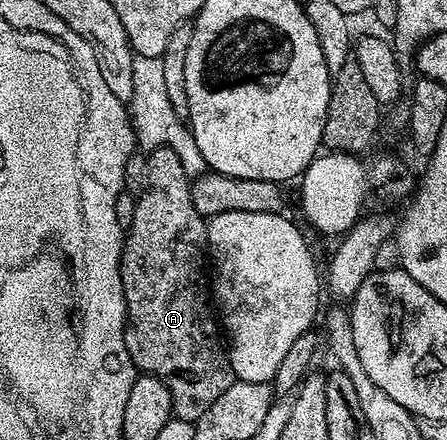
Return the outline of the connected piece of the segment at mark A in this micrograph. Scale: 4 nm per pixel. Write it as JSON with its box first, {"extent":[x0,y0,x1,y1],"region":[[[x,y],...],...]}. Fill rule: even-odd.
{"extent":[120,146,235,424],"region":[[[160,146],[156,150],[151,150],[146,154],[146,163],[148,164],[148,176],[146,177],[146,187],[137,195],[138,203],[134,206],[134,215],[131,216],[130,222],[128,218],[128,225],[124,230],[124,241],[122,244],[122,263],[120,264],[120,280],[123,282],[123,292],[124,298],[126,300],[126,329],[123,334],[123,340],[125,340],[126,347],[128,348],[128,356],[133,360],[135,369],[140,371],[143,374],[151,374],[156,376],[160,380],[164,380],[164,384],[168,388],[168,392],[172,396],[172,408],[174,409],[173,417],[179,422],[189,422],[191,424],[197,422],[200,416],[204,416],[204,412],[212,404],[212,400],[217,400],[224,392],[228,392],[228,388],[232,383],[235,382],[234,373],[230,367],[230,355],[228,353],[227,347],[224,345],[223,339],[222,342],[218,339],[218,330],[220,334],[220,326],[216,321],[215,311],[212,309],[212,294],[208,289],[208,247],[207,247],[207,219],[200,213],[196,208],[194,203],[194,191],[192,189],[192,180],[184,172],[184,168],[180,165],[180,156],[176,156],[176,152],[172,152],[172,148],[167,146]]]}

